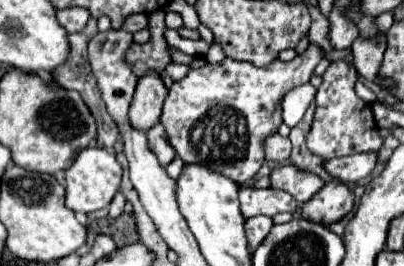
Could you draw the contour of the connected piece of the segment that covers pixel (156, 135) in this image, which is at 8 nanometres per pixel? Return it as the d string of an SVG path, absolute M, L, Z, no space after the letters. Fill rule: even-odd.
M161 124L153 126L153 128L147 132L147 138L149 138L149 150L157 156L159 164L161 164L161 166L167 166L167 164L175 158L175 152L173 152L173 146L165 140L165 132L163 132Z

